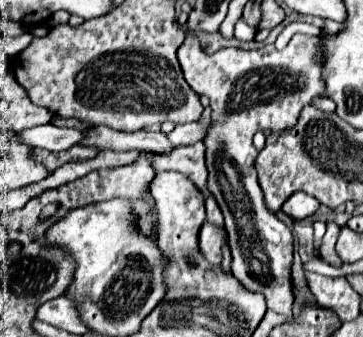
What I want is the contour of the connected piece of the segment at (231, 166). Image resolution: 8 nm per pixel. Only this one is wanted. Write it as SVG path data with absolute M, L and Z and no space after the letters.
M188 33L178 49L184 79L198 95L206 95L212 107L212 121L204 137L208 189L224 215L232 249L232 275L248 291L266 295L268 309L286 315L288 321L294 319L294 295L290 289L292 233L264 205L254 169L258 151L252 145L252 137L258 131L272 133L292 127L300 109L316 95L324 95L320 71L316 73L318 63L314 61L316 43L318 37L294 35L284 51L276 51L274 45L264 45L252 51L228 47L206 53L198 37Z

